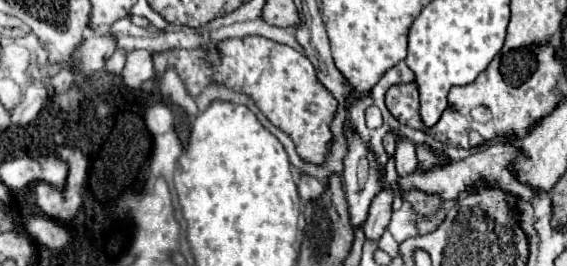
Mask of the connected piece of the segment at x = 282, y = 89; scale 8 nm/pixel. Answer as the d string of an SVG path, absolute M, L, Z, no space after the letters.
M242 37L242 39L224 39L218 43L222 51L222 65L210 69L204 63L204 51L200 49L174 49L166 53L156 53L152 57L154 71L160 75L166 67L174 67L184 79L186 89L196 97L208 83L220 81L236 91L248 93L260 111L286 131L296 143L296 151L302 159L310 163L322 163L328 143L332 141L330 123L334 118L337 101L316 79L312 63L300 51L274 43L264 37Z

